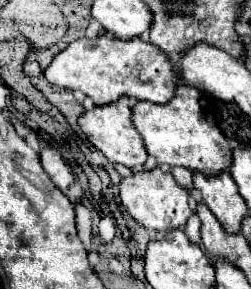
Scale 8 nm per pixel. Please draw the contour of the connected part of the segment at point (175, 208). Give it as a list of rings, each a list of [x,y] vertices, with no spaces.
[[[160,167],[144,173],[134,173],[132,177],[126,177],[120,181],[120,199],[126,211],[146,229],[152,231],[172,231],[186,225],[190,215],[194,213],[190,205],[190,193],[186,187],[182,187],[170,171],[164,171]]]

